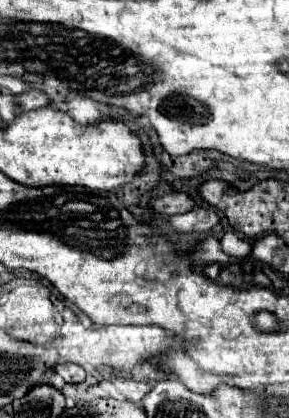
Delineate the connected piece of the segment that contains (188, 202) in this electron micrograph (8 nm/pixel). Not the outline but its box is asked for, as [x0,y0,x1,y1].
[150,193,194,215]

